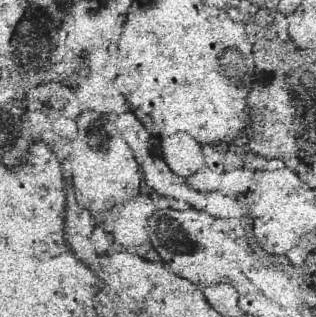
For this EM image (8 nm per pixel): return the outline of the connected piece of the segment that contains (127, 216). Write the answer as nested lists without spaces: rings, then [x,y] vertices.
[[[155,191],[147,197],[126,201],[114,221],[114,239],[122,245],[142,245],[146,235],[146,221],[156,209],[171,207],[176,201]]]

